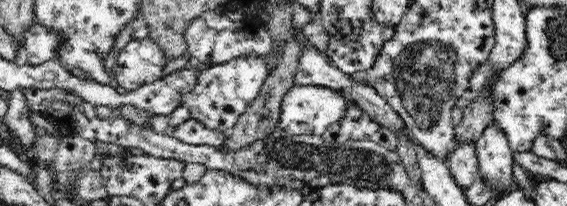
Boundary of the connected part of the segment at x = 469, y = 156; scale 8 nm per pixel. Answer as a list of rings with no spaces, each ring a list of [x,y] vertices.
[[[461,143],[448,157],[448,167],[461,189],[467,189],[479,177],[479,161],[475,143]]]

